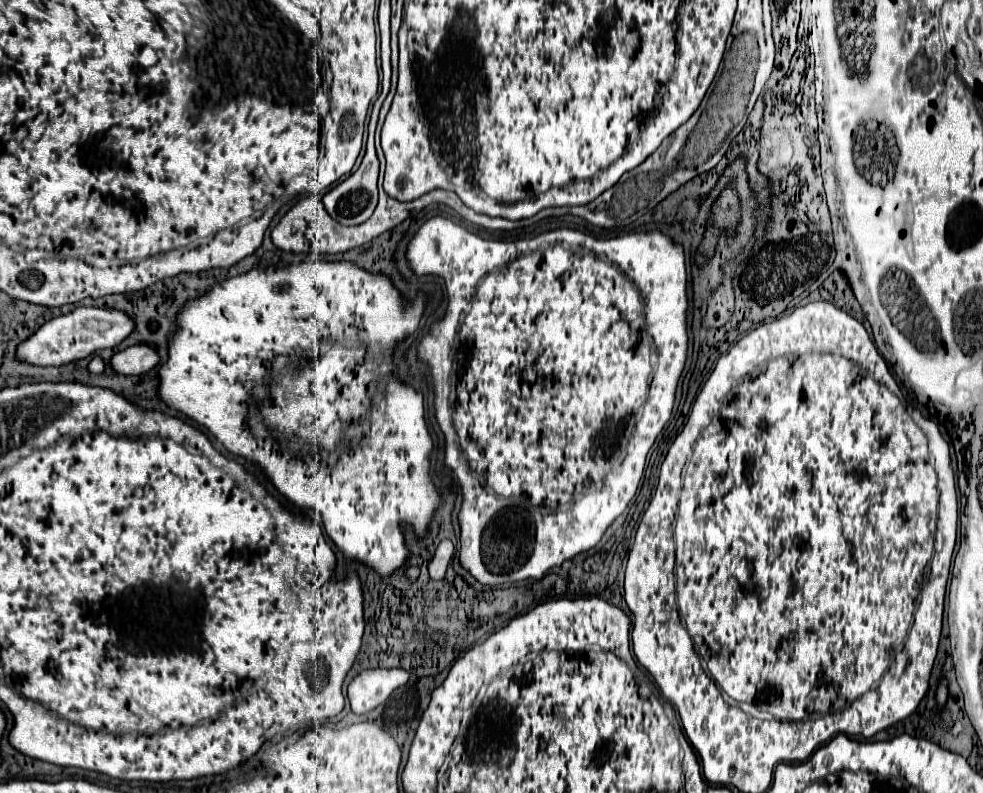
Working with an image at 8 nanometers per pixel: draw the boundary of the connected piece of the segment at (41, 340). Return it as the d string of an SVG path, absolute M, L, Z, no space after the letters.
M80 306L68 314L56 316L46 322L34 336L18 346L18 360L36 364L36 366L60 366L80 358L86 358L104 348L116 348L130 332L134 330L132 318L116 308L96 308Z

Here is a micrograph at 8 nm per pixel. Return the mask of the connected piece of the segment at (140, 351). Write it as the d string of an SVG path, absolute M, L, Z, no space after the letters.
M136 344L112 356L110 366L118 374L146 374L160 362L158 352L148 344Z

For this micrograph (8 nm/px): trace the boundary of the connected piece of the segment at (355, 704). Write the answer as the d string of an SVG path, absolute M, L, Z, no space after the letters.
M396 668L362 670L348 686L348 700L354 714L366 714L388 700L388 696L408 682L410 674Z

